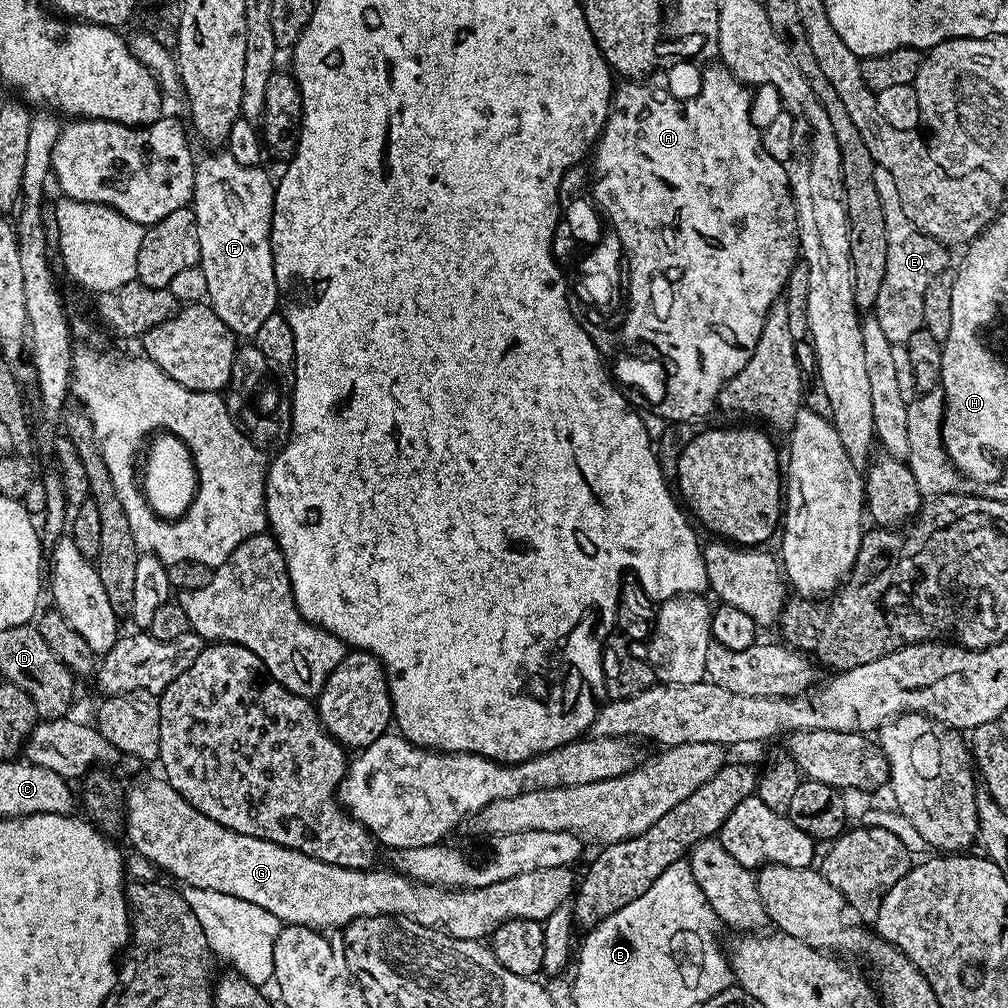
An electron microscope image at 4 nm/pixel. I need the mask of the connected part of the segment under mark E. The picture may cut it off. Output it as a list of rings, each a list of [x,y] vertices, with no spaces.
[[[885,168],[874,170],[874,186],[878,186],[878,198],[882,198],[882,214],[886,214],[886,278],[882,278],[882,290],[878,290],[874,315],[882,334],[890,338],[892,345],[907,345],[910,334],[923,328],[922,305],[926,289],[938,274],[949,271],[949,249],[934,237],[927,236],[906,218],[902,199],[898,196],[894,174]]]

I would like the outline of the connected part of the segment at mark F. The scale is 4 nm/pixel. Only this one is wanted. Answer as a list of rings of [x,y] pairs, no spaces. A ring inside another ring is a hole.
[[[226,150],[220,152],[217,156],[208,156],[204,161],[196,164],[196,187],[192,190],[191,207],[196,213],[196,221],[198,222],[198,242],[200,243],[200,269],[206,274],[206,286],[208,287],[207,299],[210,306],[218,314],[218,318],[222,318],[222,322],[226,322],[226,326],[230,326],[230,330],[235,332],[237,337],[252,338],[255,337],[258,326],[262,326],[262,322],[266,322],[266,318],[270,318],[272,312],[278,308],[278,293],[276,290],[276,279],[274,278],[274,262],[272,261],[272,242],[270,239],[270,229],[272,226],[272,202],[274,193],[272,193],[272,180],[263,172],[263,167],[247,168],[238,162],[234,162],[234,158]]]

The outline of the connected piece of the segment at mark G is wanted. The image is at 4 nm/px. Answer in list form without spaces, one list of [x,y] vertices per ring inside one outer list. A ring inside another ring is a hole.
[[[163,778],[140,780],[132,789],[127,789],[122,801],[122,828],[125,833],[128,831],[128,840],[137,857],[149,860],[157,869],[165,868],[174,879],[181,880],[181,885],[230,894],[234,898],[242,898],[242,902],[254,902],[254,906],[270,910],[270,914],[285,925],[301,924],[317,930],[340,930],[353,920],[367,916],[395,916],[435,928],[454,938],[483,941],[507,920],[545,921],[574,892],[571,867],[534,870],[530,874],[518,874],[518,878],[506,878],[506,882],[494,882],[494,886],[453,890],[437,884],[418,884],[395,870],[376,872],[327,864],[293,848],[283,848],[269,840],[223,828],[218,822],[206,818],[206,814],[194,810],[194,806],[190,806],[190,802],[186,802],[186,798],[182,798],[182,794],[178,794],[178,790],[171,788]]]

